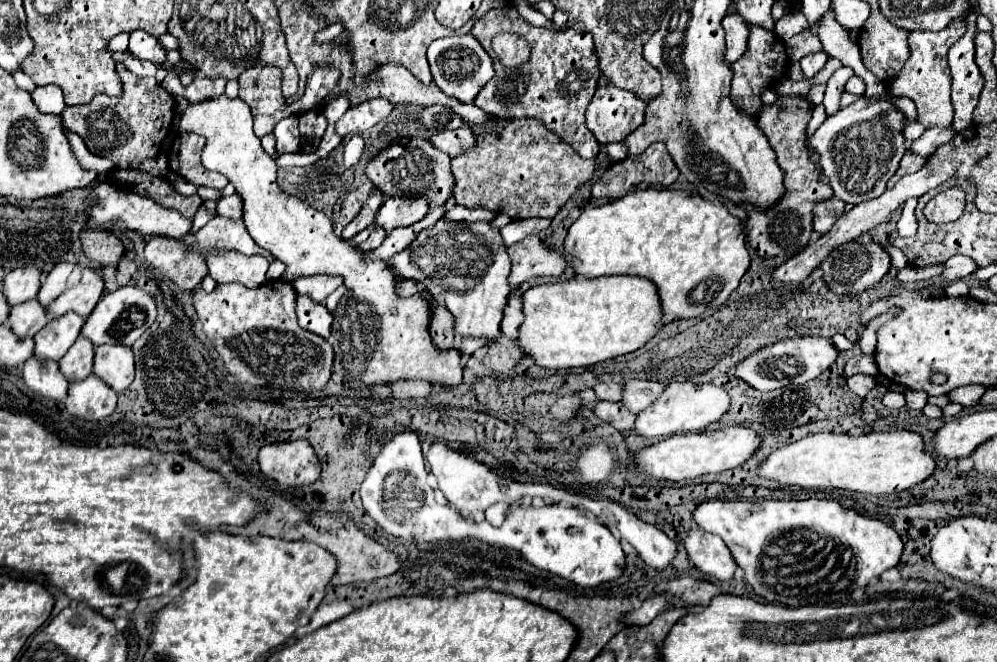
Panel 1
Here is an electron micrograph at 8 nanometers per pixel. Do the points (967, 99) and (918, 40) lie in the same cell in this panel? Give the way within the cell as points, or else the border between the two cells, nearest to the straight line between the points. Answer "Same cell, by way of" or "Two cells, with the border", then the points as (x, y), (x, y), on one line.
Two cells, with the border (952, 126), (954, 107), (951, 99), (952, 79), (948, 64), (948, 52), (966, 33), (966, 23), (963, 21)

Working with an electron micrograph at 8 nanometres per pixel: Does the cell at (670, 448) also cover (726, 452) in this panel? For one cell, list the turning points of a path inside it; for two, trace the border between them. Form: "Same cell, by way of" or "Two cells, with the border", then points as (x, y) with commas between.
Same cell, by way of (698, 453)

